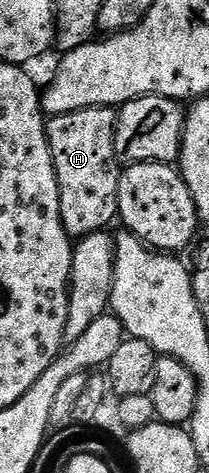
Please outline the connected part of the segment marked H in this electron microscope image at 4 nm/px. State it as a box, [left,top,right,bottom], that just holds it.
[47,107,122,241]

